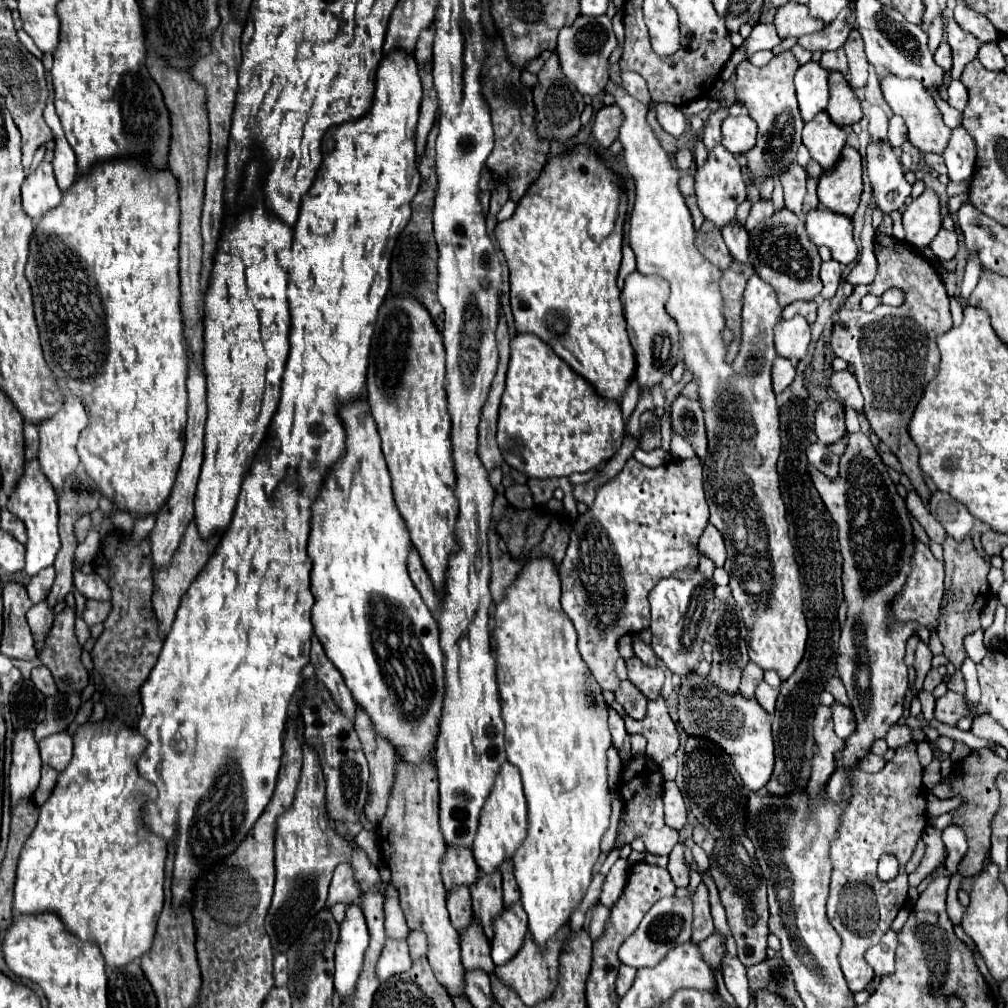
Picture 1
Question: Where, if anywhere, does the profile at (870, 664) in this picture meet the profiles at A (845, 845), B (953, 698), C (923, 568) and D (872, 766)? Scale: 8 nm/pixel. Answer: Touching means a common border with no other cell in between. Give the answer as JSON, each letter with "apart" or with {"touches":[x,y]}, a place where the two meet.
{"A":{"touches":[846,769]},"B":"apart","C":{"touches":[901,590]},"D":{"touches":[861,759]}}

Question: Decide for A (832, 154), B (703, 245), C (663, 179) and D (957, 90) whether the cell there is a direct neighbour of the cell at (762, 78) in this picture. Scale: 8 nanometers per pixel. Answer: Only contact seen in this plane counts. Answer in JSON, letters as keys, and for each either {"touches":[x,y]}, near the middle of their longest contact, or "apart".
{"A":{"touches":[801,133]},"B":"apart","C":"apart","D":"apart"}

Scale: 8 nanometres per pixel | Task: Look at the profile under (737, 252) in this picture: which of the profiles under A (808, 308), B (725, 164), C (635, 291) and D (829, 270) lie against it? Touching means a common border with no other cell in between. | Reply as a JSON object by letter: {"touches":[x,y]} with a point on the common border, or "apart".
{"A":"apart","B":{"touches":[728,224]},"C":"apart","D":"apart"}

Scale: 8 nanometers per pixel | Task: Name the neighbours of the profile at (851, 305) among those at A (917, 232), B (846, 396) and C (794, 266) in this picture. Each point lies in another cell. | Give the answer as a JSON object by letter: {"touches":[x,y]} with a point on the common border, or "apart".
{"A":{"touches":[910,246]},"B":{"touches":[860,391]},"C":"apart"}

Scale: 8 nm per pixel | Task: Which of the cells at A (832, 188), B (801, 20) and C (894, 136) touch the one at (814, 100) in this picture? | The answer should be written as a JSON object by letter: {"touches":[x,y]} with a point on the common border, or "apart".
{"A":"apart","B":"apart","C":"apart"}

